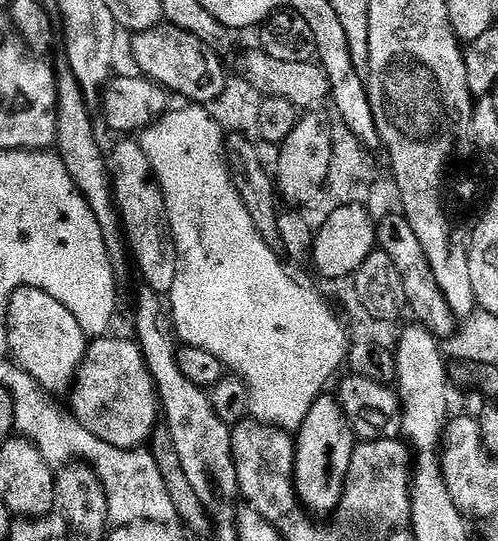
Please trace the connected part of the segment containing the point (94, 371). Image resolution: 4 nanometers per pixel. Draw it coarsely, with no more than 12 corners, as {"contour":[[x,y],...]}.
{"contour":[[103,336],[78,367],[73,414],[114,448],[142,447],[160,405],[143,352]]}

